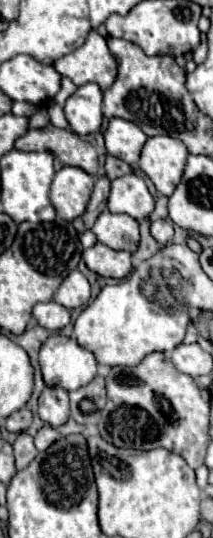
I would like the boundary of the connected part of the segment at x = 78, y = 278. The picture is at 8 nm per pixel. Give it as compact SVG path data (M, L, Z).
M78 269L72 271L62 281L62 285L58 287L58 291L54 295L54 301L64 305L66 309L84 307L90 301L90 283L88 283L88 279Z

